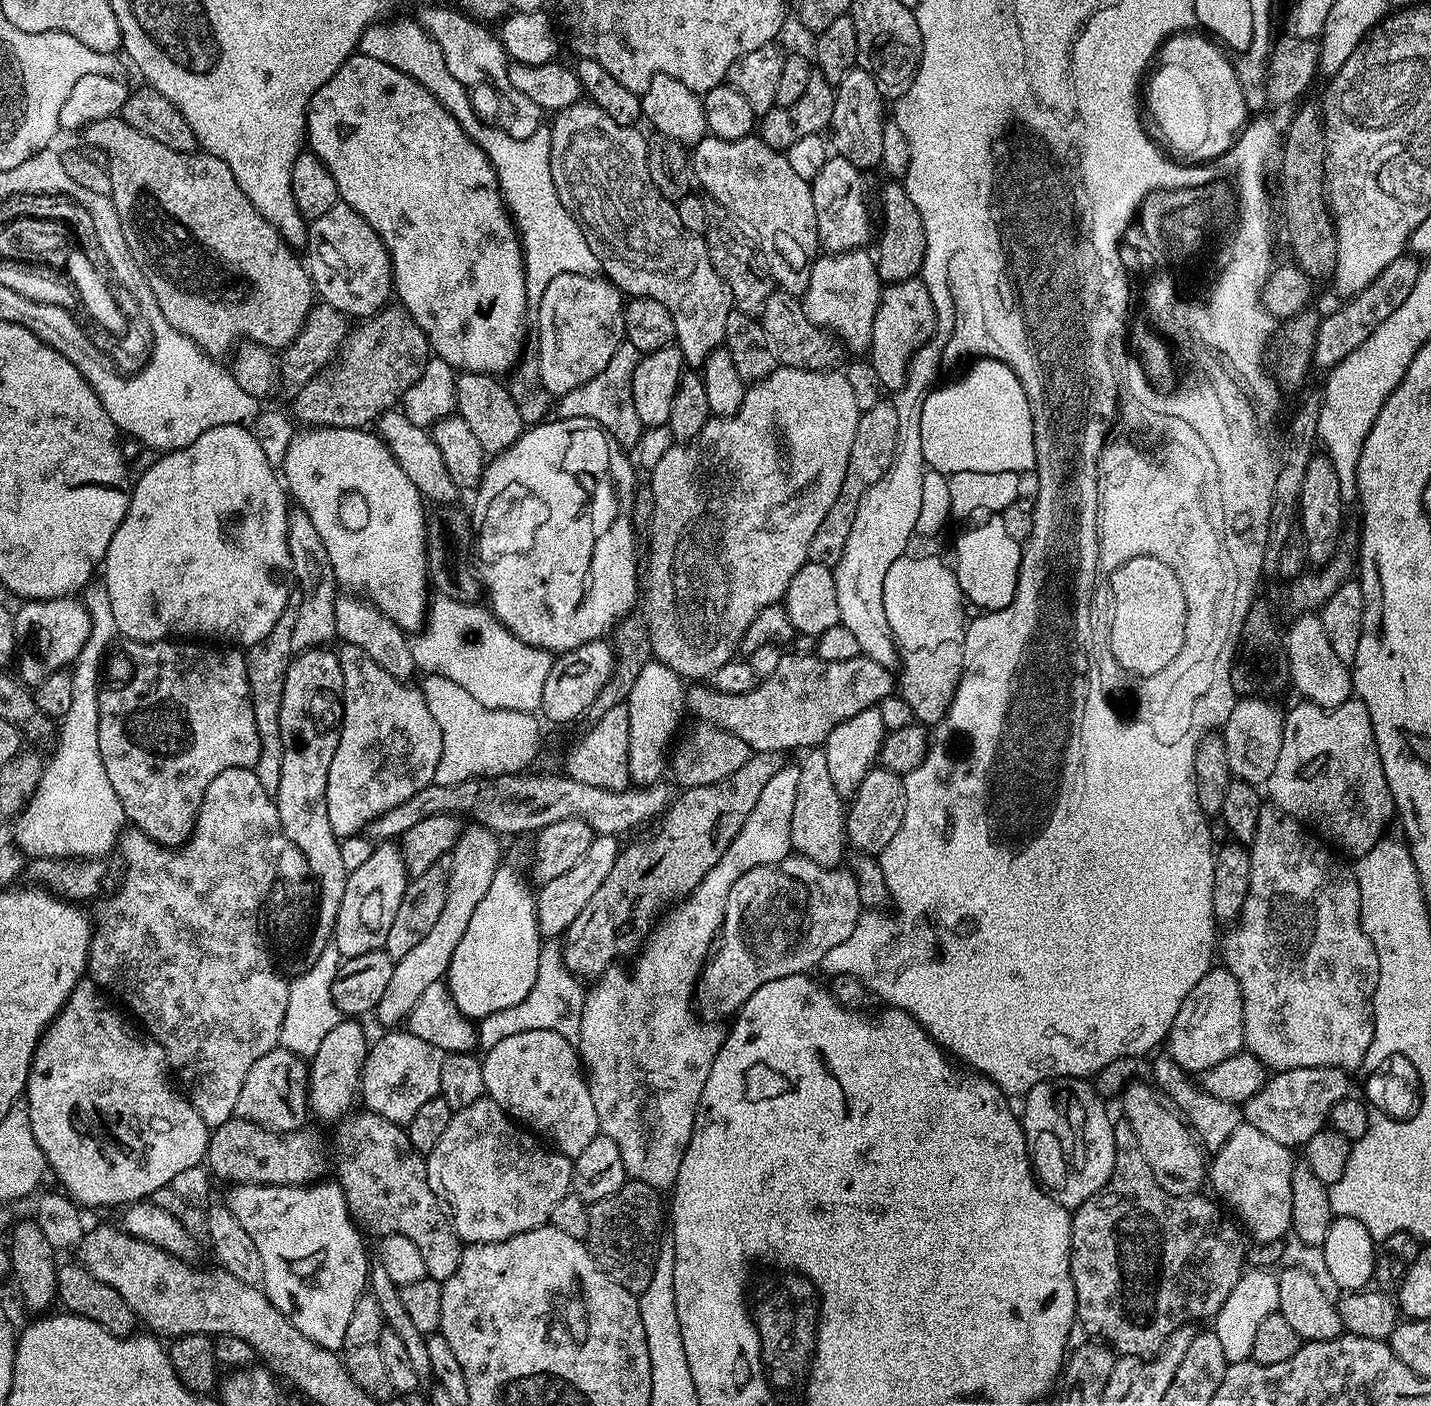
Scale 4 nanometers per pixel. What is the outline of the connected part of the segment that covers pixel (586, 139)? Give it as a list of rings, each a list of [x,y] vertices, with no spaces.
[[[591,102],[566,106],[551,120],[548,137],[554,190],[562,206],[566,206],[568,213],[580,223],[603,275],[629,297],[645,296],[662,302],[662,306],[670,310],[670,318],[674,318],[674,344],[684,355],[685,365],[689,369],[703,369],[706,358],[723,345],[726,318],[730,318],[734,310],[732,291],[710,262],[707,239],[699,232],[686,230],[686,226],[682,226],[682,218],[678,218],[675,203],[667,200],[658,186],[654,186],[650,178],[645,133],[640,133],[639,127],[614,122],[610,114]]]

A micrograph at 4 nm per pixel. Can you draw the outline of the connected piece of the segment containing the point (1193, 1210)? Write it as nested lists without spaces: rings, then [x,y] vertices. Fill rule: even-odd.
[[[1127,1126],[1119,1129],[1116,1137],[1114,1170],[1110,1174],[1106,1186],[1102,1186],[1102,1190],[1098,1190],[1098,1194],[1094,1194],[1089,1200],[1082,1202],[1082,1206],[1071,1213],[1072,1257],[1070,1258],[1070,1270],[1076,1291],[1076,1319],[1079,1327],[1084,1327],[1092,1335],[1089,1337],[1107,1344],[1113,1352],[1120,1356],[1151,1358],[1162,1350],[1162,1346],[1170,1338],[1170,1334],[1174,1334],[1174,1330],[1195,1325],[1197,1323],[1195,1320],[1204,1320],[1207,1316],[1208,1319],[1215,1317],[1222,1302],[1226,1302],[1226,1298],[1230,1298],[1230,1290],[1234,1290],[1234,1286],[1238,1286],[1238,1278],[1245,1271],[1246,1265],[1244,1265],[1245,1237],[1242,1235],[1241,1229],[1231,1219],[1228,1221],[1220,1213],[1221,1205],[1215,1199],[1212,1200],[1207,1200],[1204,1194],[1171,1196],[1169,1192],[1162,1190],[1162,1186],[1158,1186],[1158,1178],[1154,1178],[1154,1170],[1150,1170],[1150,1166],[1146,1166],[1146,1158],[1138,1146],[1138,1138],[1132,1129]]]

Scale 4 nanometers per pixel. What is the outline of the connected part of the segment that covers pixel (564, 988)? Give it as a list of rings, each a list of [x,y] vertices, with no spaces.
[[[548,942],[541,947],[538,958],[538,978],[534,978],[534,986],[530,986],[530,994],[518,1002],[518,1006],[510,1006],[506,1010],[498,1010],[478,1024],[478,1044],[481,1049],[493,1048],[502,1038],[510,1038],[510,1034],[525,1032],[527,1028],[538,1030],[554,1030],[554,1034],[562,1034],[562,1038],[573,1042],[579,1041],[582,1026],[582,1006],[584,1005],[585,985],[564,965],[564,954],[561,945]]]

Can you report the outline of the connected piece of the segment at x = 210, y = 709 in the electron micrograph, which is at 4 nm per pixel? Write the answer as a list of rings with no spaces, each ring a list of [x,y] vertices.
[[[127,638],[119,641],[120,650],[122,653],[132,654],[133,662],[128,674],[128,678],[124,679],[117,688],[106,687],[100,692],[100,701],[98,702],[98,747],[101,751],[102,763],[106,766],[107,777],[110,778],[110,786],[114,786],[114,794],[118,794],[118,802],[122,802],[122,810],[125,817],[135,827],[139,828],[141,832],[145,832],[148,837],[156,844],[163,844],[165,848],[178,848],[181,844],[186,843],[192,836],[192,831],[196,825],[196,815],[198,810],[202,806],[202,798],[206,794],[206,790],[210,786],[210,782],[214,782],[214,778],[218,778],[218,774],[222,774],[222,770],[230,770],[231,768],[250,768],[255,769],[258,762],[258,754],[260,753],[260,742],[258,740],[258,726],[254,724],[254,706],[252,705],[252,699],[250,698],[250,686],[248,685],[248,662],[245,653],[236,646],[224,646],[219,652],[216,648],[199,648],[199,643],[196,642],[169,642],[168,640],[158,640],[154,644],[143,644],[137,640],[130,640]]]

